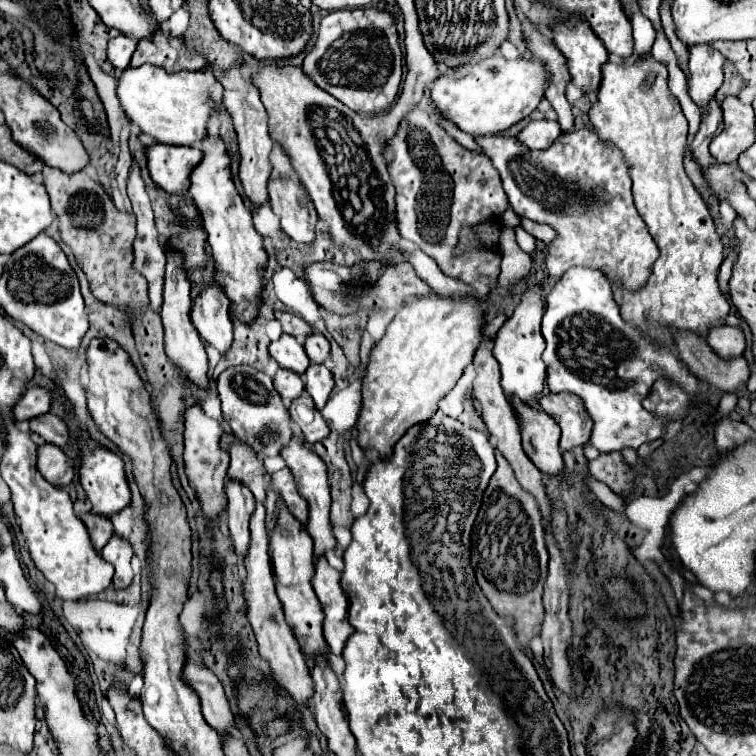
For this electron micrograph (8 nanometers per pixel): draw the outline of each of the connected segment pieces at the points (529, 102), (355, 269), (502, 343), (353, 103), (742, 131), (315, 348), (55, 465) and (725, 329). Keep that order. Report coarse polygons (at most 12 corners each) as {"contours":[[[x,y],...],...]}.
{"contours":[[[535,58],[445,70],[431,98],[471,136],[501,134],[543,100]],[[313,262],[305,282],[335,314],[399,308],[431,290],[409,262]],[[541,286],[525,290],[493,354],[509,402],[541,394]],[[327,14],[303,72],[355,112],[401,82],[393,16]],[[725,96],[723,132],[709,144],[735,162],[755,142],[751,104]],[[313,332],[305,342],[311,362],[325,362],[331,352],[329,340]],[[41,444],[37,470],[53,486],[73,480],[71,458]],[[737,326],[707,332],[707,344],[723,358],[741,356],[745,336]]]}

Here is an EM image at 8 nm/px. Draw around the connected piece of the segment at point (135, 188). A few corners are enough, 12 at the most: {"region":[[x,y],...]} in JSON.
{"region":[[139,168],[127,192],[137,216],[135,270],[149,282],[151,310],[163,304],[165,248]]}

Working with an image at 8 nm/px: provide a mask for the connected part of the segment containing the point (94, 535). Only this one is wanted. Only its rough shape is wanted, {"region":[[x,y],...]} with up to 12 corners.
{"region":[[99,514],[81,516],[97,552],[113,536],[113,524]]}

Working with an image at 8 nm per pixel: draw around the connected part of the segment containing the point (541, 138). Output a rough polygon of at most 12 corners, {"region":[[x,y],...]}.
{"region":[[529,122],[519,142],[531,150],[549,148],[561,134],[557,122]]}

